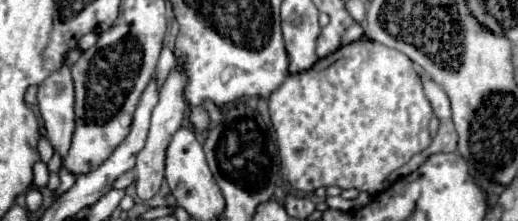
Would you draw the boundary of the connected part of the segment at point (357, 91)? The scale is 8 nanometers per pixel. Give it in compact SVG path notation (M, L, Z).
M373 40L345 44L331 56L317 60L313 68L291 74L281 88L271 94L269 114L277 132L283 178L301 192L337 184L339 188L357 188L359 192L365 190L375 196L389 186L387 176L393 170L407 164L411 156L423 152L431 144L429 120L433 108L423 94L419 72L403 52Z

